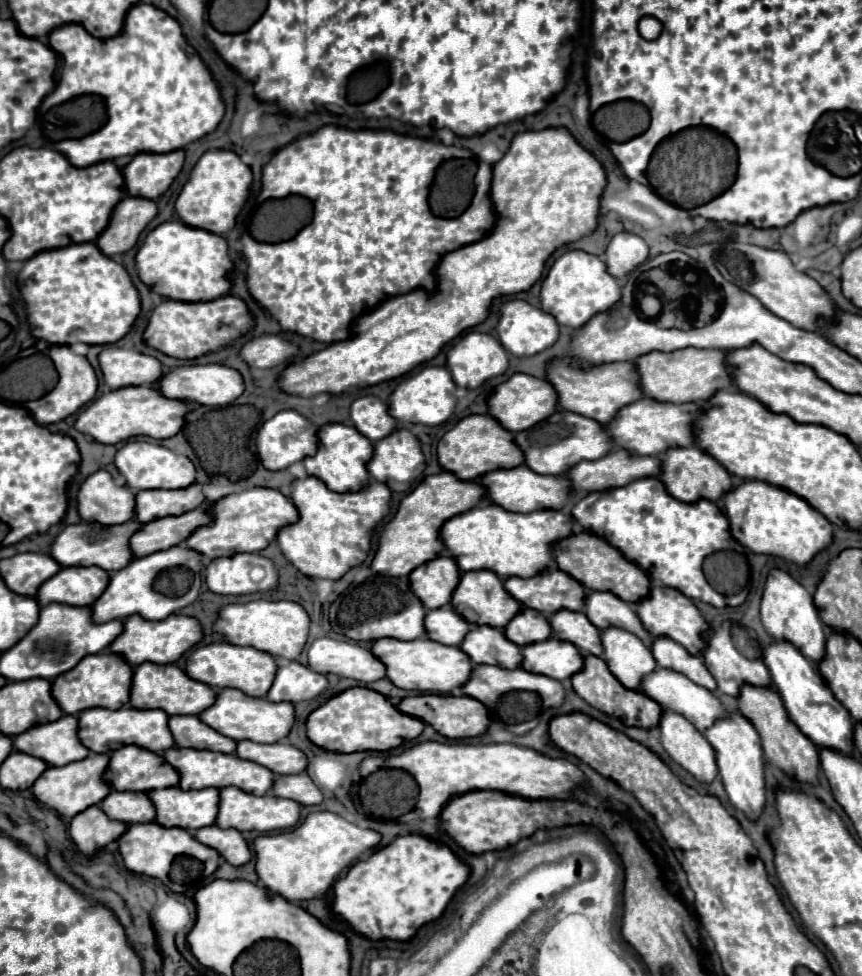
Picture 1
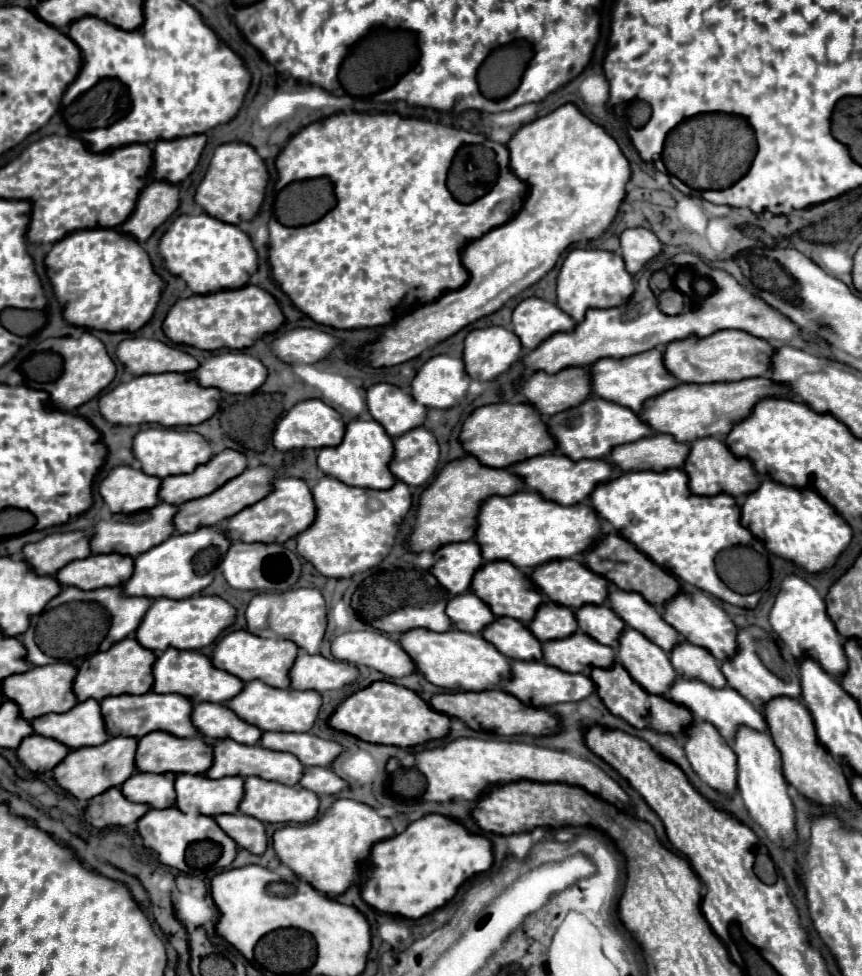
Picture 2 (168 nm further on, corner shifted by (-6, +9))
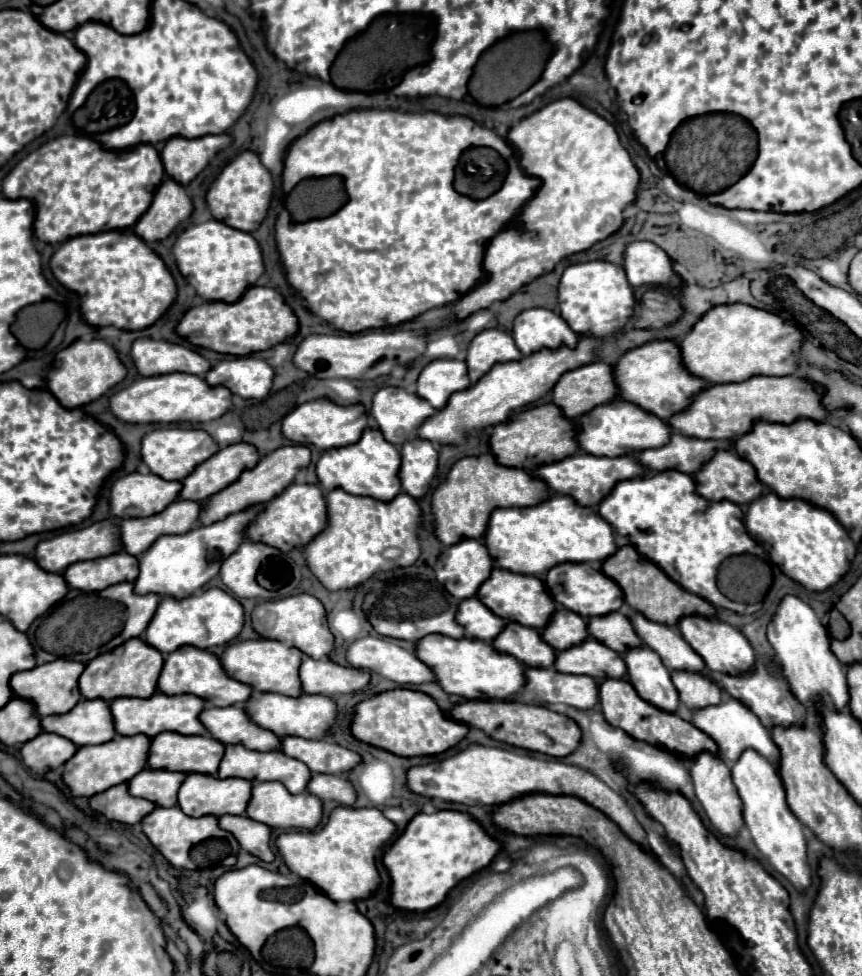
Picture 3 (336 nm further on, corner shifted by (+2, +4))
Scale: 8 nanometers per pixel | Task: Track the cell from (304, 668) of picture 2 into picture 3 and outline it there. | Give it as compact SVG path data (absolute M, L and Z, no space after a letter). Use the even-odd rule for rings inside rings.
M309 655L303 657L301 663L301 683L305 693L315 695L341 695L355 693L369 685L369 671L343 667L331 659L313 659Z

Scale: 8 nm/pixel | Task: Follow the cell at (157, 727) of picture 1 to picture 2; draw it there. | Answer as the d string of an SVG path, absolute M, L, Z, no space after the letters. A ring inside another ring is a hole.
M147 692L141 696L121 694L121 696L109 696L101 702L101 714L105 720L105 732L109 736L131 736L141 738L149 732L167 732L177 738L189 738L197 734L195 726L191 724L191 700L183 700L183 696L155 696L155 692Z

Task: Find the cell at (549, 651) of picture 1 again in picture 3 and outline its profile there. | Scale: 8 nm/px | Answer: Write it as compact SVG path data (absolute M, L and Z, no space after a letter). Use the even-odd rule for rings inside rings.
M587 639L567 651L559 651L553 667L561 673L589 675L595 679L623 679L627 675L623 657L595 639Z

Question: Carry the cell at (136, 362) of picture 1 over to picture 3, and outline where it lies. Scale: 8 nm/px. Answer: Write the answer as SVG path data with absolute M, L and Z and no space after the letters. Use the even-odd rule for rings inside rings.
M149 337L137 339L133 343L131 357L137 365L137 371L145 377L177 371L205 375L211 369L209 361L199 353L195 353L193 349L169 341L155 341Z

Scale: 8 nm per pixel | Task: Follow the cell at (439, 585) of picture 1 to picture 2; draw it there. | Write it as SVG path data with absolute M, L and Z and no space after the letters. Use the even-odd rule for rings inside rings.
M467 540L439 548L429 572L439 580L445 590L455 596L469 590L471 578L481 564L483 558L479 544L475 540Z

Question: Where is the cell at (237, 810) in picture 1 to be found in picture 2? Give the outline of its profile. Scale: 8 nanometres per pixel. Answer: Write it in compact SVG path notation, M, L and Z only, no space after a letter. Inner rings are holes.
M257 776L245 778L245 794L239 804L239 812L253 816L261 822L273 822L273 824L285 824L285 822L309 822L315 818L319 810L319 798L311 790L305 790L301 786L285 786L279 782L261 780Z

